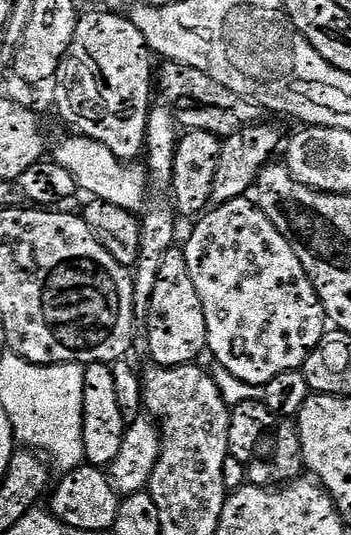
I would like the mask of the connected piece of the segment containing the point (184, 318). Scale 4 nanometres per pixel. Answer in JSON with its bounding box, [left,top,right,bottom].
[147,248,209,366]

